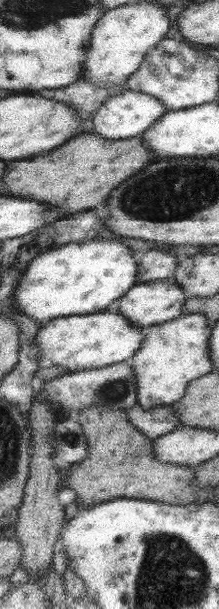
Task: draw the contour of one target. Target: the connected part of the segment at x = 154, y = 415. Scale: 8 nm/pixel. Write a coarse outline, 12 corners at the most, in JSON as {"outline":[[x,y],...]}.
{"outline":[[173,406],[128,410],[129,421],[149,439],[175,431]]}

